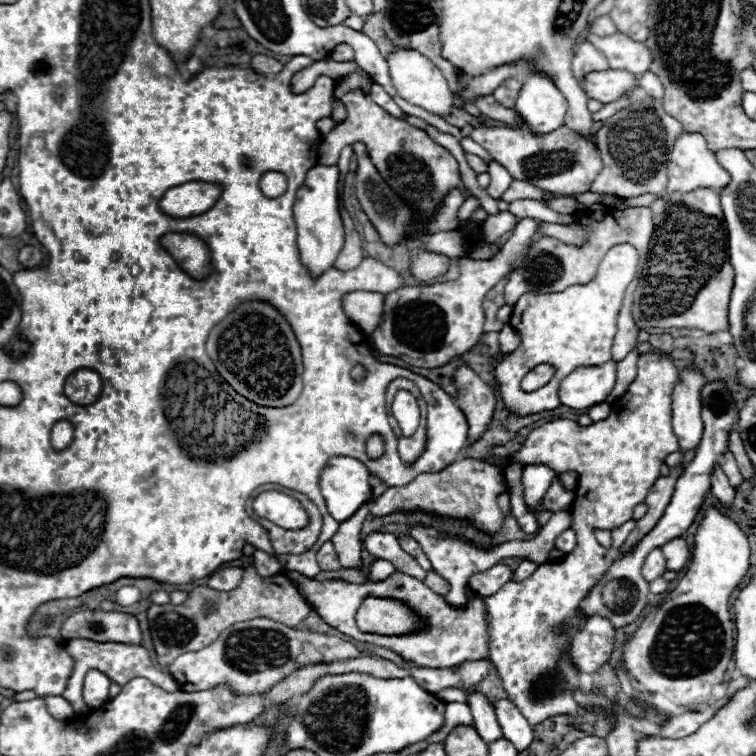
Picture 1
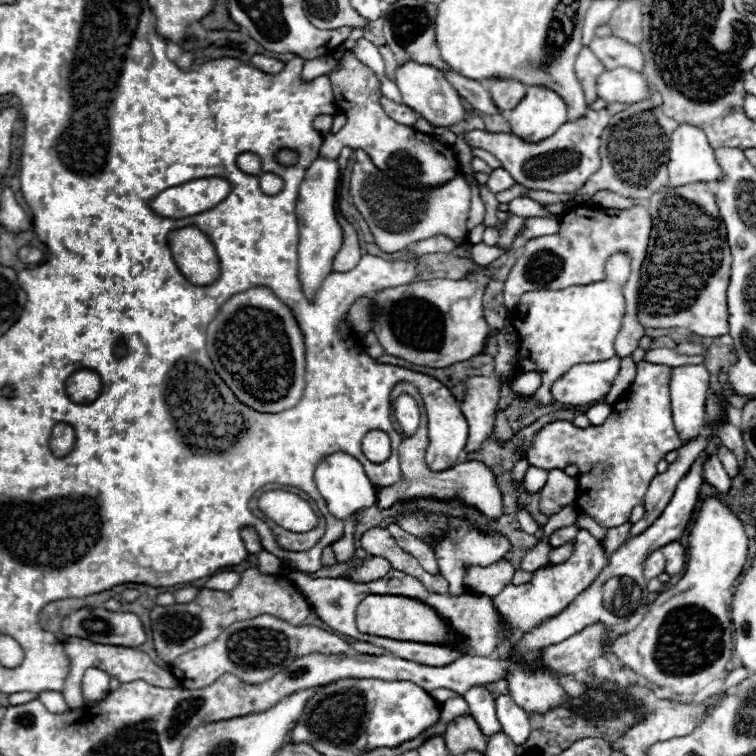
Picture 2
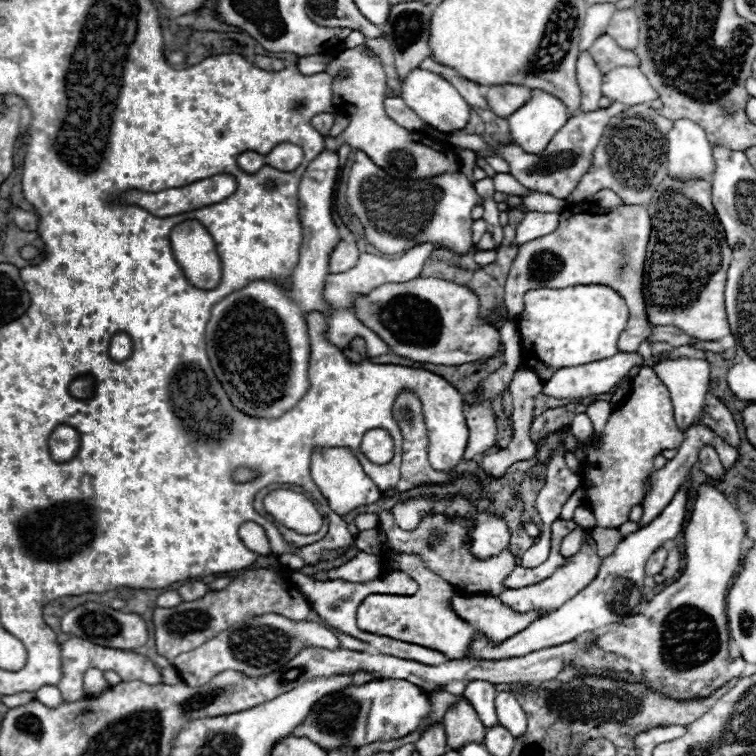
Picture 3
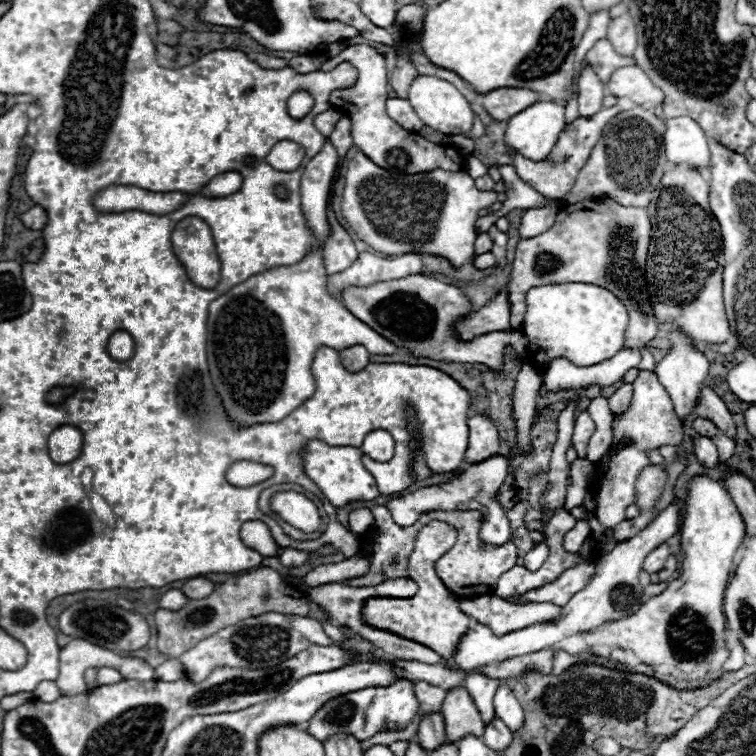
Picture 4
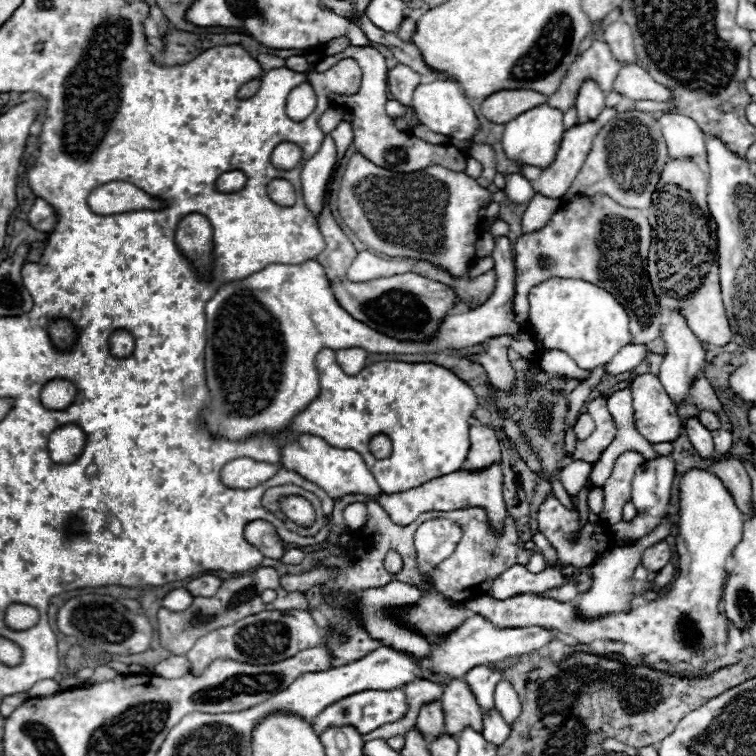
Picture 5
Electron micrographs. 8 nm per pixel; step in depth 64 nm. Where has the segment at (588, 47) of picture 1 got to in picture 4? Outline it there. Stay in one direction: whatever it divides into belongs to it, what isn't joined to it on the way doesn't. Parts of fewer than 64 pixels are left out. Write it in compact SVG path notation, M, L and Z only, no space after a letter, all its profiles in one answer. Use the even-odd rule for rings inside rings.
M584 68L578 76L578 110L580 116L588 118L594 116L596 112L602 110L602 100L604 100L604 86L600 82L600 78L594 74L594 70Z

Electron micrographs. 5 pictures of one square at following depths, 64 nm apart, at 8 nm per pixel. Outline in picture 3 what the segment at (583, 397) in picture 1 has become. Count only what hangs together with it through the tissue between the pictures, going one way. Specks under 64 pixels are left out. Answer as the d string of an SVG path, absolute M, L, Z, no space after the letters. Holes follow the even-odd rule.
M618 352L614 358L606 358L600 362L590 362L582 366L564 366L564 368L558 368L544 383L542 392L554 398L582 398L582 396L592 396L592 394L604 394L610 388L614 388L616 382L624 378L630 368L634 368L635 365L641 366L642 362L643 358L637 352L632 352L632 354Z

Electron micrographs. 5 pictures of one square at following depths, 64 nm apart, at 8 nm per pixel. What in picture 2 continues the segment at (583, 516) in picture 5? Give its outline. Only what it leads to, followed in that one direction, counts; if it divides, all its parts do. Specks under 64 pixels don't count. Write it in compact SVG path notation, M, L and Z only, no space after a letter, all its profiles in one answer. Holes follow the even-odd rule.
M575 542L566 543L558 548L552 548L550 551L549 561L553 564L559 564L566 561L572 554Z

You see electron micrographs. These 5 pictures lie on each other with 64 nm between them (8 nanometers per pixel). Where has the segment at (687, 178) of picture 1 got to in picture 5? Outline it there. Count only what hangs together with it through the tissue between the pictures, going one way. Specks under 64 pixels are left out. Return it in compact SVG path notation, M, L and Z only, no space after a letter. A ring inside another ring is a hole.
M664 112L658 122L660 122L664 142L668 146L668 156L672 158L706 156L704 132L700 130L700 126L696 126L692 118Z

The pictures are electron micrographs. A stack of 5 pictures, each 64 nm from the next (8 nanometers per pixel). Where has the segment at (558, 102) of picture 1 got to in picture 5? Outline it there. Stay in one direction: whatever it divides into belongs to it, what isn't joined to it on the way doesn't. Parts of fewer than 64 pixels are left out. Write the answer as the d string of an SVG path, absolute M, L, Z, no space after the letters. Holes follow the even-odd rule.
M544 104L544 106L536 106L528 112L516 116L514 120L510 120L506 124L506 130L502 136L502 148L504 148L504 154L512 162L516 162L518 166L526 164L526 166L544 168L544 166L550 166L554 162L558 148L560 148L560 142L562 142L562 136L564 136L562 112Z

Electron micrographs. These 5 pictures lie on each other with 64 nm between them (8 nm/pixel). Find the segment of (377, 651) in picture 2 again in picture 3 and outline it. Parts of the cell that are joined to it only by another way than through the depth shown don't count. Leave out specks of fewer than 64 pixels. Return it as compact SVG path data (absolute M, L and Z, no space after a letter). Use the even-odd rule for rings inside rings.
M337 630L336 637L340 641L342 647L345 647L345 648L348 648L351 650L356 650L356 651L363 651L364 650L364 644L361 643L356 638L353 638L347 634L344 634L338 630Z

